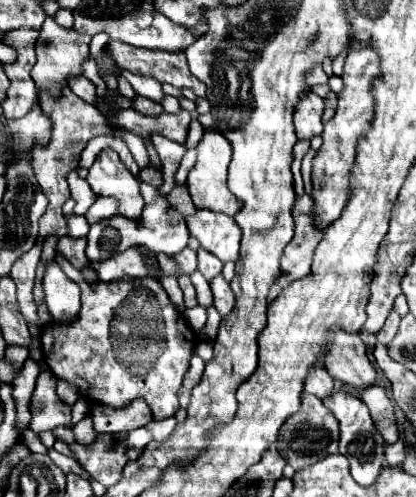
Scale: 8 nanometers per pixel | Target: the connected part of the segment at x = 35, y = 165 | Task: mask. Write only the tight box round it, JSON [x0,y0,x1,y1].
[32,87,112,245]

